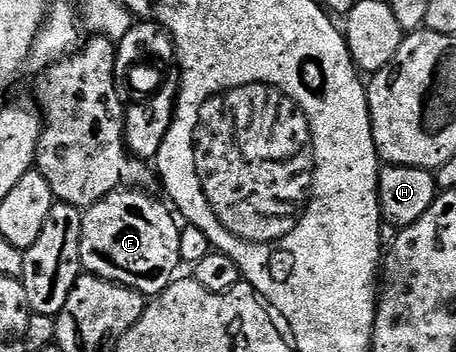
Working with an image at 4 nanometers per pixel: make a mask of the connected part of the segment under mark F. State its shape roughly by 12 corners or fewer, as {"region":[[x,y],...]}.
{"region":[[121,188],[83,211],[87,273],[155,296],[181,269],[167,201]]}

